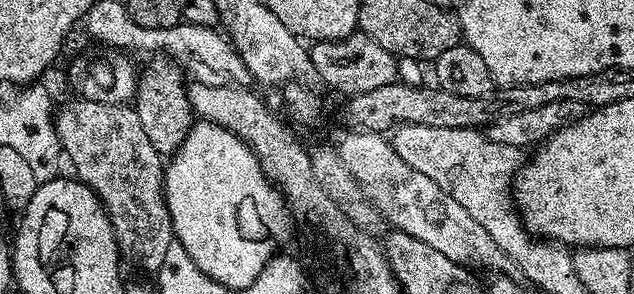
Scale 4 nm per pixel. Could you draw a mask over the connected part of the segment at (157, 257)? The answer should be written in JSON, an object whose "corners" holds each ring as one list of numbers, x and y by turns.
{"corners":[[83,98,76,99,74,104,68,104,64,109,55,113,55,125,57,136,60,139,60,147,66,160,72,163,75,179,80,183,85,184,95,196,100,199,101,206,106,210,106,214,110,218,110,226,114,230,116,235,116,241,120,247,121,257,125,261,128,260,136,268,141,268,142,271,148,272,148,274,155,274,157,270,162,266,162,261,166,255,166,249,174,243,174,237,172,234,172,223,170,222,170,210,166,206,164,201,164,169,166,167,165,161,162,159,160,152,154,150,154,146,150,143,150,138,146,138,146,130,142,130,142,122,138,122,138,114,135,107,125,106,122,104,103,104,102,102,94,102,93,100,85,100]]}

